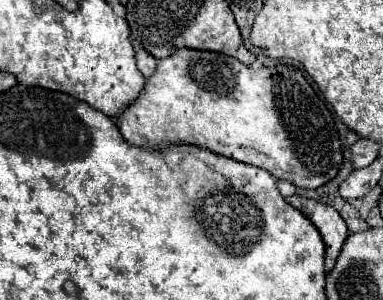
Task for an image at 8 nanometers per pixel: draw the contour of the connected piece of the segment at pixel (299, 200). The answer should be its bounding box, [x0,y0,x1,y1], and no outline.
[287,195,349,271]

